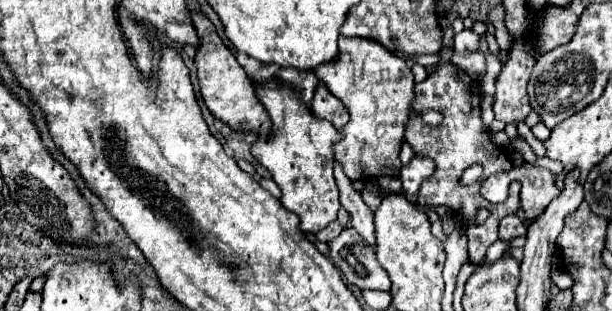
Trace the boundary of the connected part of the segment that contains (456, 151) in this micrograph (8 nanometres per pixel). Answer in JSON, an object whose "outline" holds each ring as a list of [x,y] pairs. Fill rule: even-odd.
{"outline":[[[444,63],[440,65],[432,75],[428,75],[422,83],[416,83],[414,87],[414,105],[410,107],[412,115],[410,121],[406,121],[406,129],[404,139],[414,149],[416,155],[426,155],[432,157],[436,163],[436,173],[432,179],[428,179],[418,193],[418,203],[432,207],[432,205],[446,205],[454,211],[454,215],[462,215],[468,219],[468,251],[470,251],[470,261],[472,263],[480,263],[486,255],[486,249],[498,239],[498,223],[502,217],[516,213],[520,207],[520,185],[516,181],[512,181],[510,187],[510,195],[504,203],[494,205],[490,201],[486,201],[480,195],[480,183],[490,177],[496,171],[510,171],[510,159],[508,155],[504,155],[504,149],[498,149],[492,139],[490,139],[490,131],[484,129],[482,119],[480,119],[480,89],[478,83],[468,77],[460,67],[452,65],[452,63]],[[426,109],[434,109],[438,113],[444,115],[442,125],[436,127],[427,126],[420,115],[414,117],[414,113],[422,113]],[[472,165],[482,165],[484,175],[468,185],[462,187],[458,183],[458,179],[462,177],[464,169],[472,167]],[[478,209],[488,209],[490,211],[490,219],[486,219],[484,223],[476,223],[476,213]]]}

